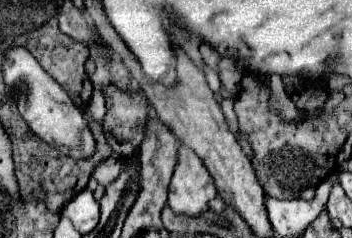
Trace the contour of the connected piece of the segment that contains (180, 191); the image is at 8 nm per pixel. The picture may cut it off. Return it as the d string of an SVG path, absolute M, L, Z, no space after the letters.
M187 146L177 150L177 166L169 184L169 206L177 214L197 216L217 196L215 184L203 162Z

